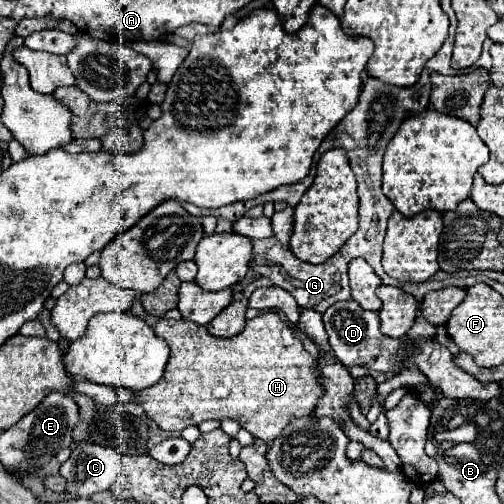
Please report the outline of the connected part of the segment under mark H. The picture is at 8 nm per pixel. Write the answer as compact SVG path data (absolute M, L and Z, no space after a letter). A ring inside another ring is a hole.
M264 311L254 319L248 319L242 333L232 339L220 339L208 333L206 327L192 321L158 319L154 325L158 337L170 347L170 361L162 381L154 387L138 391L136 401L144 407L146 415L152 417L164 431L182 431L190 425L200 425L208 419L236 419L246 431L262 441L274 441L292 423L292 419L308 417L314 413L318 399L324 395L320 385L320 369L316 359L304 349L296 331L276 311Z

